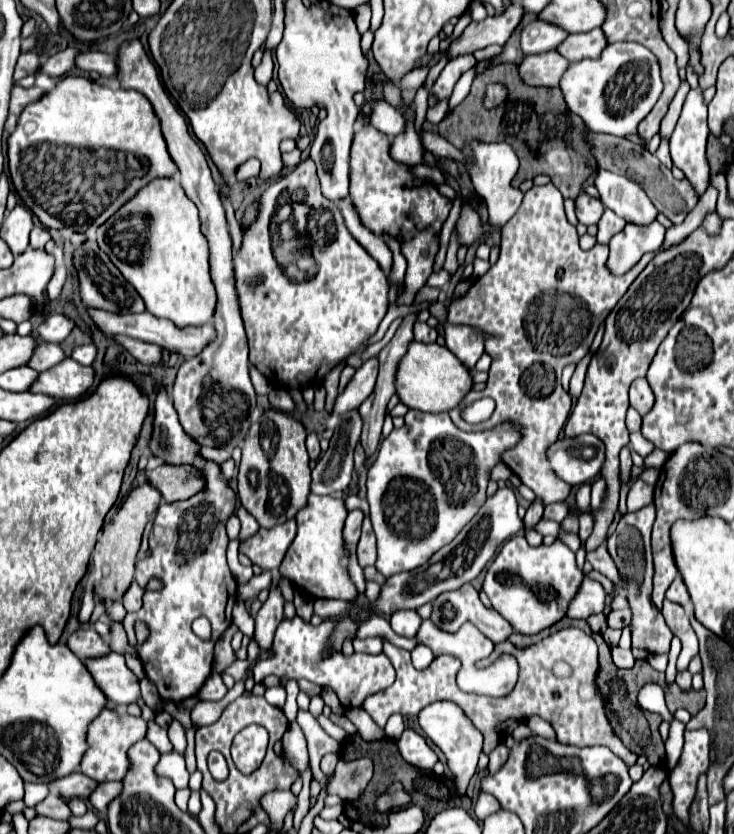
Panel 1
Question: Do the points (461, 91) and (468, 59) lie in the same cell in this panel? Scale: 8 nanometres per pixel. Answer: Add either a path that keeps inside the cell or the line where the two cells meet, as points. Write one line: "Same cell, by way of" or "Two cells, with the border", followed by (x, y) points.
Two cells, with the border (449, 100), (455, 90), (456, 82), (461, 80), (464, 72), (475, 68)

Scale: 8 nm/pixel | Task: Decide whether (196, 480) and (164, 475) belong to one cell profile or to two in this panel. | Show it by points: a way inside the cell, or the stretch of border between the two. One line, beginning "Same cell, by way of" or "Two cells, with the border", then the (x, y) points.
Same cell, by way of (180, 488)

